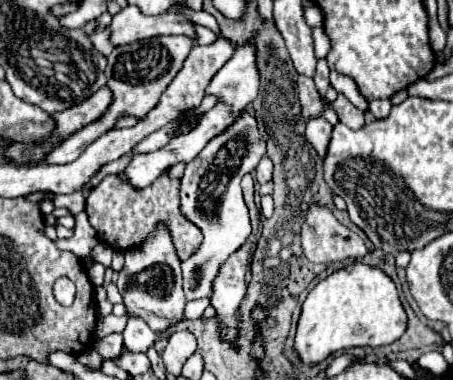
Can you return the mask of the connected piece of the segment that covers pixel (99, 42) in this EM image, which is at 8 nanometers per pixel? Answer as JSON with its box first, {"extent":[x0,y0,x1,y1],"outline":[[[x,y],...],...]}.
{"extent":[89,27,113,57],"outline":[[[107,27],[103,33],[91,33],[91,35],[89,35],[89,39],[91,39],[93,47],[95,47],[101,55],[105,55],[105,57],[113,51],[111,43],[107,43],[107,35],[109,35],[109,27]]]}

